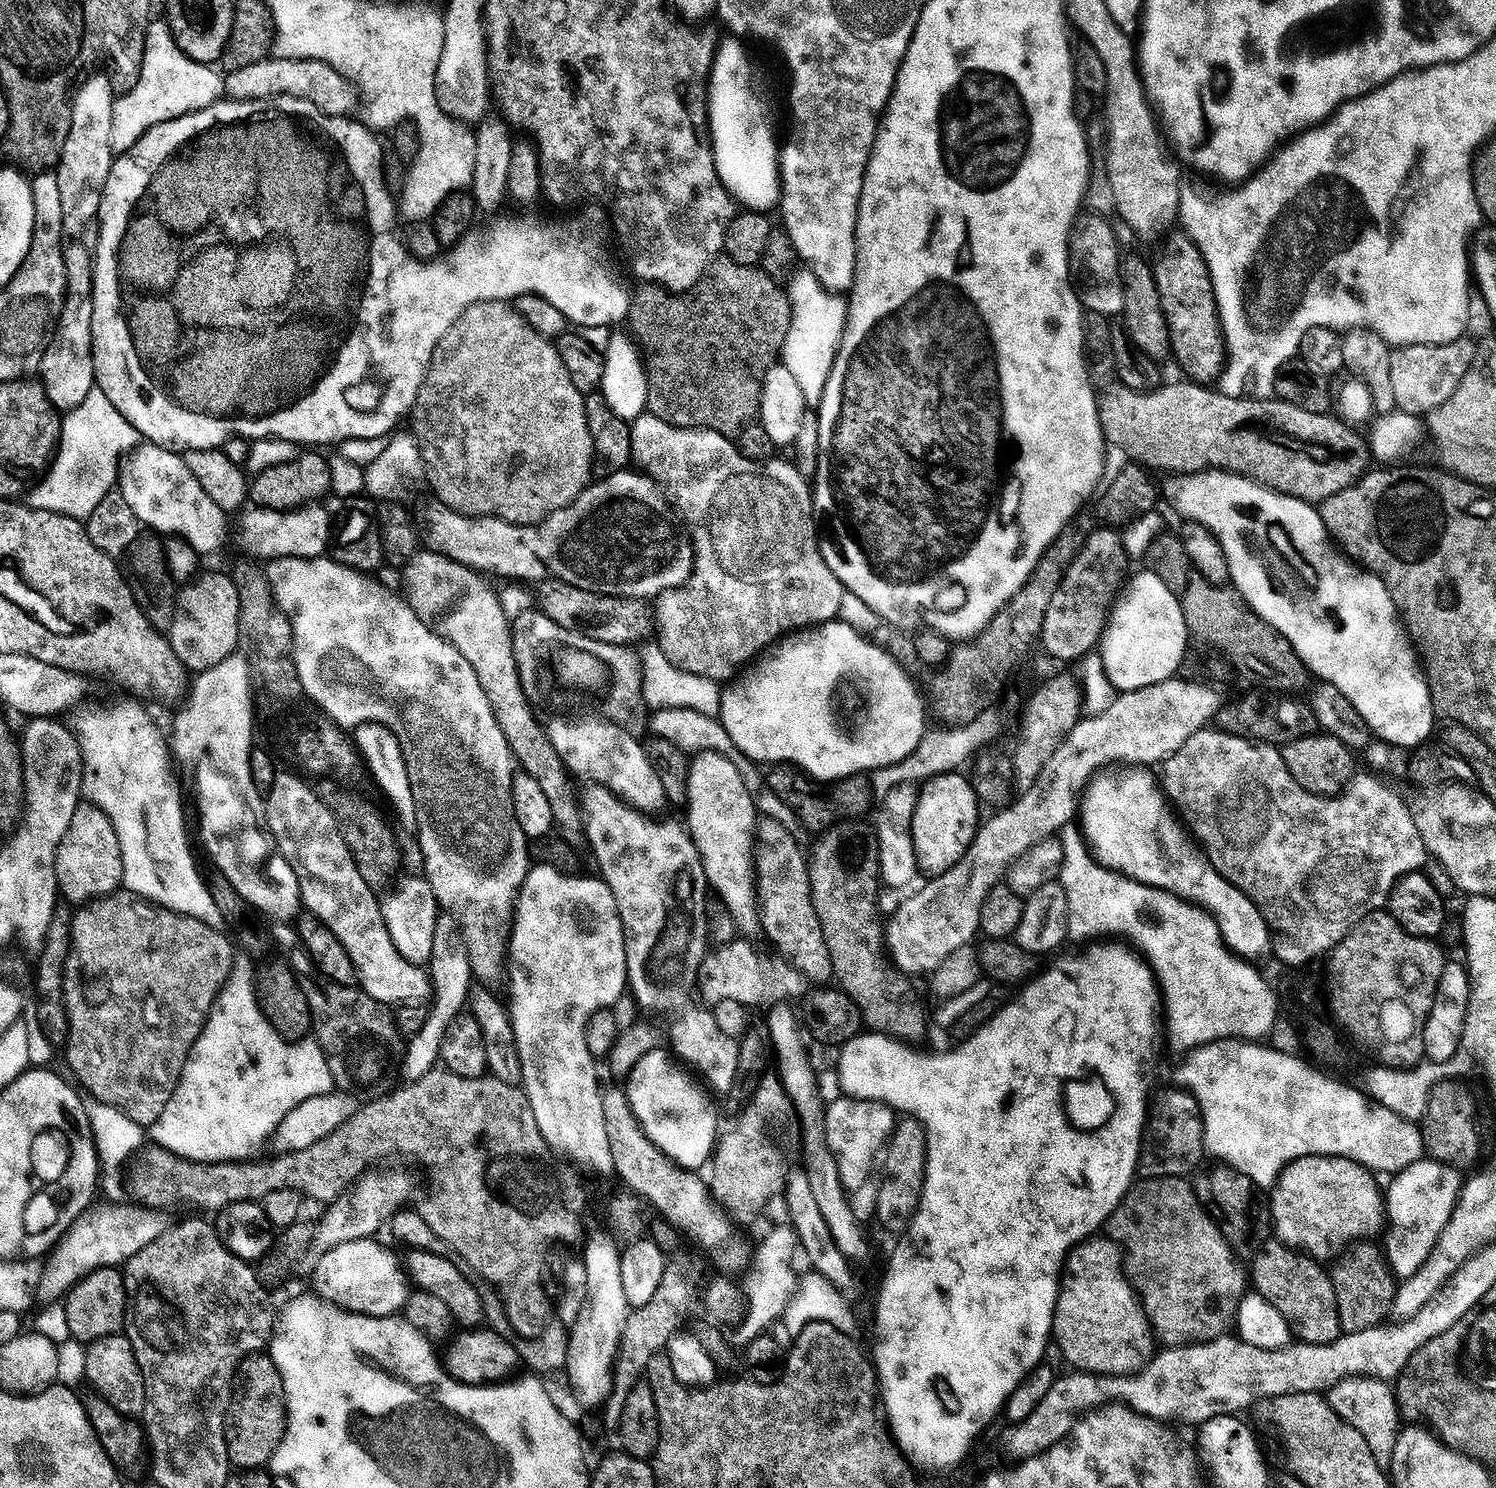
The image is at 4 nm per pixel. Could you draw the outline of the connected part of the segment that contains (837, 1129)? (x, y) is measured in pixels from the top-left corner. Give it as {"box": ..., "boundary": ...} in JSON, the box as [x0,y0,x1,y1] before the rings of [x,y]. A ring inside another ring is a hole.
{"box":[826,1098,898,1193],"boundary":[[[841,1098],[827,1105],[826,1138],[829,1148],[836,1156],[841,1182],[849,1193],[854,1193],[862,1182],[876,1171],[876,1159],[885,1151],[893,1132],[890,1126],[898,1125],[898,1116],[884,1103],[870,1100]]]}

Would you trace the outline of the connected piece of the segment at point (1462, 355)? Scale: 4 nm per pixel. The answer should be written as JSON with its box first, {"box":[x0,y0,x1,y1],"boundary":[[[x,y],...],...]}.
{"box":[1386,338,1478,417],"boundary":[[[1469,338],[1449,344],[1419,344],[1393,351],[1392,365],[1386,370],[1390,386],[1394,386],[1394,404],[1408,415],[1427,417],[1454,396],[1454,390],[1466,378],[1470,366],[1476,363],[1478,345]]]}

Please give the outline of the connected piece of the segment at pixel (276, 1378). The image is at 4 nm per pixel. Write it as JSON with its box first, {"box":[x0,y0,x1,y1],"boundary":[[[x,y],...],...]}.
{"box":[224,1352,288,1470],"boundary":[[[253,1352],[247,1356],[240,1364],[240,1371],[236,1378],[232,1402],[228,1406],[228,1417],[224,1423],[224,1433],[226,1434],[226,1446],[228,1447],[228,1457],[233,1469],[240,1470],[264,1470],[269,1467],[278,1450],[282,1446],[282,1438],[288,1429],[288,1399],[284,1393],[284,1383],[282,1374],[278,1366],[273,1362],[271,1355],[264,1352]]]}

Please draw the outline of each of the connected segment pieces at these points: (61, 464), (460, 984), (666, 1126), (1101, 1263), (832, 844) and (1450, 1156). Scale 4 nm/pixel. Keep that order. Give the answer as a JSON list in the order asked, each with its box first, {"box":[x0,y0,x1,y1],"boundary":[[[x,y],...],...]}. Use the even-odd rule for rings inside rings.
[{"box":[26,394,140,512],"boundary":[[[89,394],[86,400],[72,412],[65,415],[61,425],[60,447],[54,457],[53,465],[49,472],[34,487],[26,502],[29,507],[50,512],[52,494],[44,490],[60,490],[60,474],[58,470],[80,474],[80,486],[82,486],[82,474],[96,474],[94,480],[98,480],[100,474],[115,474],[118,478],[122,471],[122,459],[125,454],[131,453],[140,443],[140,432],[114,406],[108,397],[102,398],[104,406],[96,408],[98,404],[90,404]]]},{"box":[403,918,474,1081],"boundary":[[[442,918],[434,932],[434,950],[430,965],[431,991],[436,996],[432,1004],[432,1013],[424,1020],[420,1033],[406,1044],[403,1075],[409,1081],[421,1080],[430,1074],[441,1063],[440,1051],[447,1028],[451,1026],[465,1011],[474,989],[474,973],[472,963],[466,950],[464,935],[460,933],[460,923],[454,918]]]},{"box":[626,1050,718,1170],"boundary":[[[657,1050],[638,1062],[626,1085],[628,1100],[650,1142],[654,1142],[654,1146],[658,1146],[658,1150],[667,1154],[678,1167],[689,1170],[700,1170],[704,1163],[705,1167],[713,1159],[718,1143],[713,1097],[703,1087],[700,1089],[695,1079],[697,1077],[691,1071],[677,1063],[671,1051]]]},{"box":[1052,1238,1158,1376],"boundary":[[[1089,1238],[1077,1244],[1064,1261],[1052,1336],[1061,1340],[1060,1352],[1073,1364],[1073,1369],[1097,1376],[1131,1376],[1144,1369],[1144,1365],[1152,1359],[1157,1351],[1158,1340],[1154,1335],[1152,1323],[1144,1312],[1144,1305],[1122,1267],[1124,1254],[1120,1245],[1110,1238],[1100,1239]]]},{"box":[810,822,930,1042],"boundary":[[[852,822],[832,825],[810,852],[812,901],[822,922],[826,950],[830,950],[832,975],[839,991],[856,1003],[861,1021],[873,1033],[884,1033],[897,1042],[916,1042],[912,1040],[927,1034],[930,1016],[924,1013],[924,1004],[908,981],[911,979],[889,959],[886,932],[876,914],[876,895],[882,889],[877,849],[856,827],[860,826]]]},{"box":[1422,1079,1480,1166],"boundary":[[[1448,1079],[1432,1087],[1422,1119],[1422,1148],[1441,1164],[1461,1166],[1472,1164],[1479,1158],[1480,1136],[1476,1133],[1476,1104],[1472,1101],[1472,1092],[1466,1085],[1456,1083],[1455,1079]]]}]

